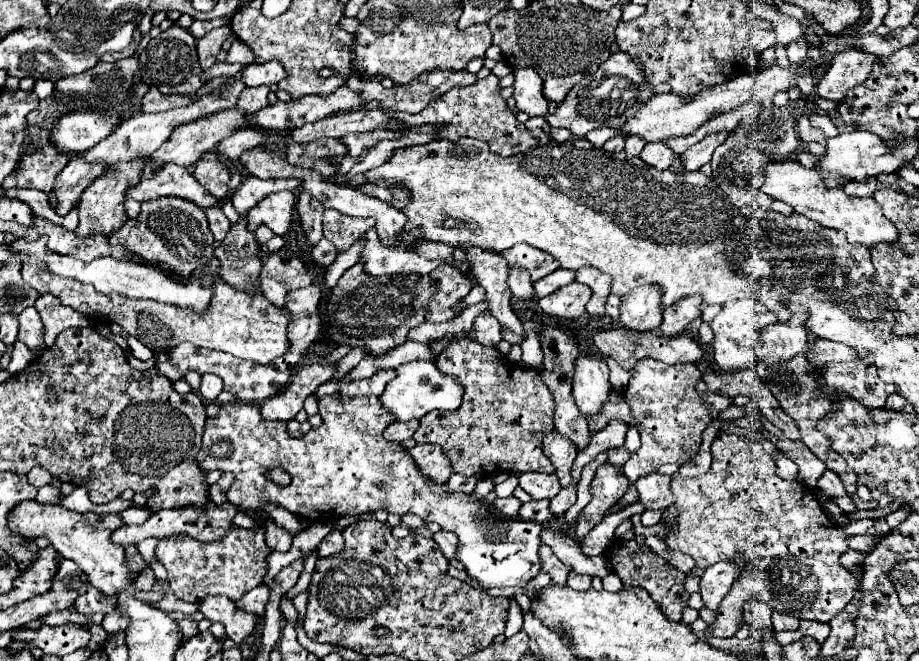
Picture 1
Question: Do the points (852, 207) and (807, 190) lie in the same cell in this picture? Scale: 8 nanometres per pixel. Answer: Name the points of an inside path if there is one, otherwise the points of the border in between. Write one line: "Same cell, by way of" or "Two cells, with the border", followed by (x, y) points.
Same cell, by way of (836, 215)

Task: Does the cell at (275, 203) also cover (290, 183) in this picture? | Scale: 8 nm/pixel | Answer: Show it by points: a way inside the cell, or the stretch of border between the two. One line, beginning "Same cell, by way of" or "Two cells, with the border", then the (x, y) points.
Two cells, with the border (247, 215), (253, 206), (256, 206), (269, 194), (283, 190), (294, 191)

